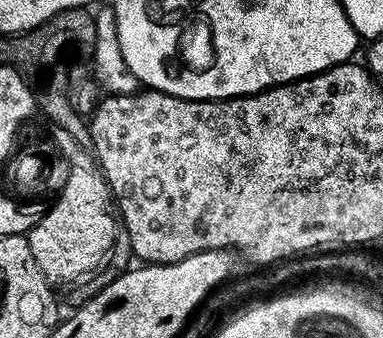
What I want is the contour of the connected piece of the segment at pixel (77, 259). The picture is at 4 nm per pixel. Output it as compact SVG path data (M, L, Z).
M57 130L55 134L55 146L68 163L66 185L48 212L27 232L26 238L40 272L49 283L59 285L76 283L99 269L100 262L116 243L118 219L114 214L112 190L108 188L100 164L77 139L70 137L70 133Z

